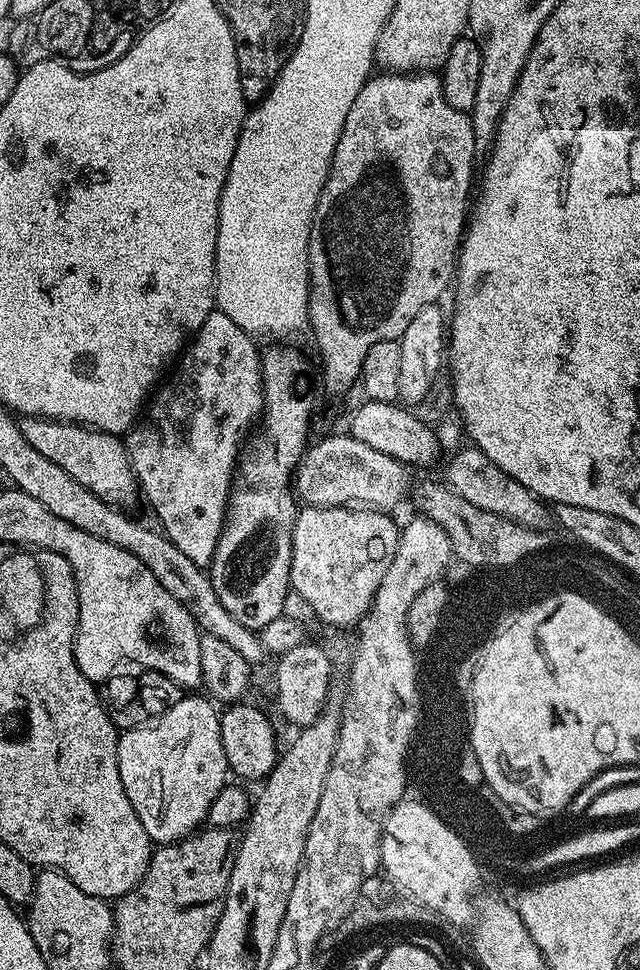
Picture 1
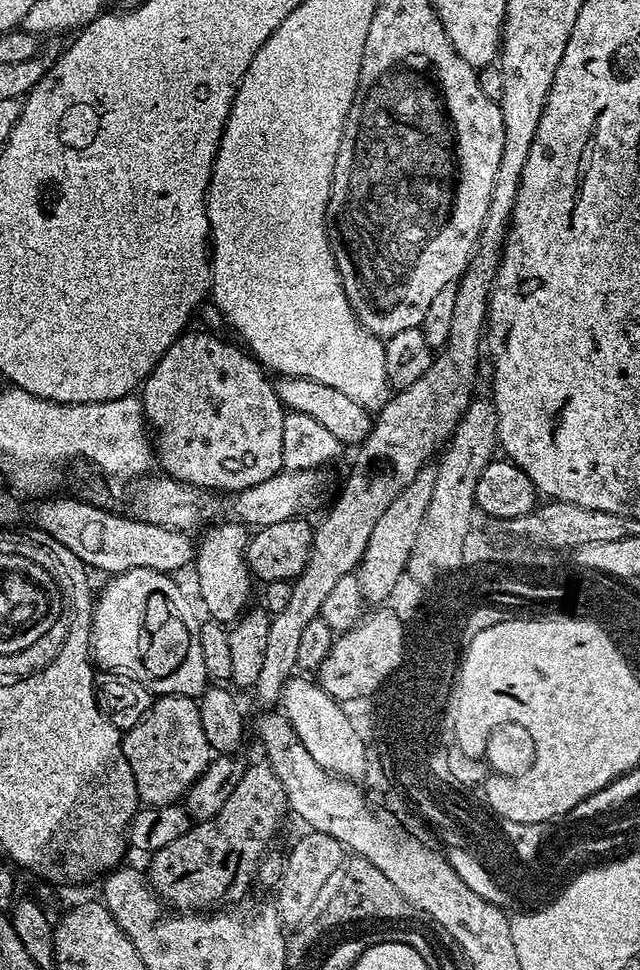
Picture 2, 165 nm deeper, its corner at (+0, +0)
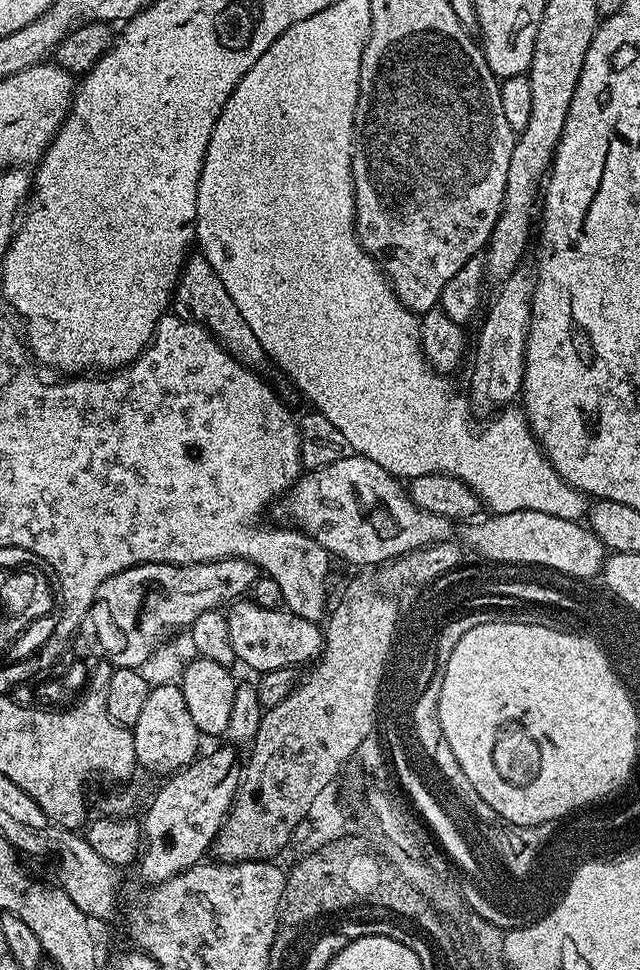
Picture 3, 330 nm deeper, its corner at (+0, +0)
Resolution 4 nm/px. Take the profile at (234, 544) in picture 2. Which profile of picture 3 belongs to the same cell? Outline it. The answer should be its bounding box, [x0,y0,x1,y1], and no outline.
[226,598,325,674]

